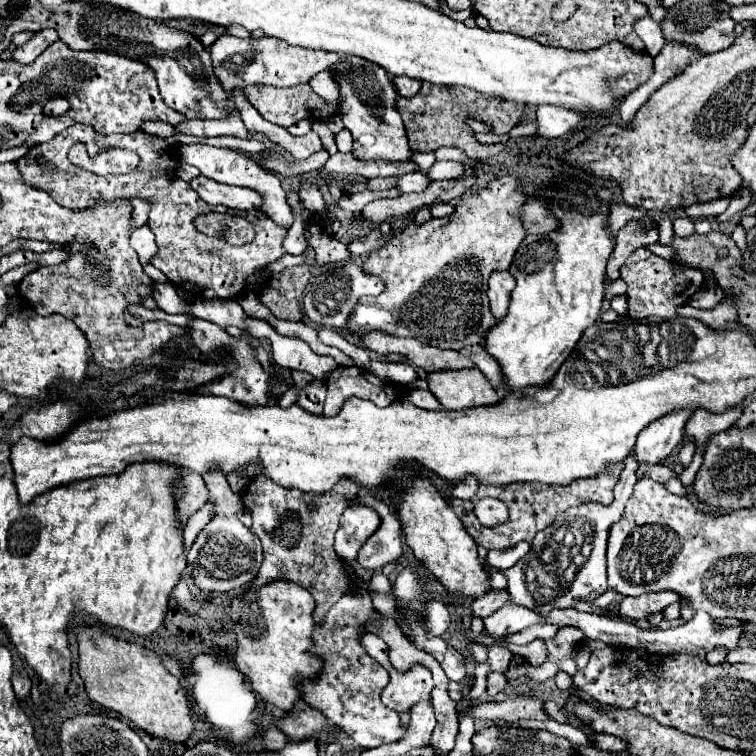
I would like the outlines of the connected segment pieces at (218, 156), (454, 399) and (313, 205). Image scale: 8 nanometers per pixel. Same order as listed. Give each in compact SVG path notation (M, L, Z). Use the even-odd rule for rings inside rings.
M190 144L190 146L180 146L180 162L196 166L206 178L212 178L222 184L234 184L234 186L246 186L252 190L258 190L264 196L264 206L262 212L268 214L278 226L290 228L294 224L294 212L286 202L286 192L280 186L280 180L266 172L258 162L252 158L246 158L244 152L238 150L226 150L226 148L212 148L206 144Z
M478 368L434 372L428 376L428 390L438 398L444 410L492 406L502 400Z
M304 184L300 188L300 196L302 196L302 202L304 206L312 212L312 214L322 214L328 210L328 204L324 202L320 190L316 186L310 186L310 184Z

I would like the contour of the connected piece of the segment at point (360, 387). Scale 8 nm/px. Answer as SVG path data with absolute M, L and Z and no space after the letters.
M358 366L336 368L326 380L326 388L328 388L324 404L326 416L338 414L342 402L350 396L370 400L376 406L388 406L394 402L394 392L400 392L400 386L384 382L378 376L374 376L370 370Z

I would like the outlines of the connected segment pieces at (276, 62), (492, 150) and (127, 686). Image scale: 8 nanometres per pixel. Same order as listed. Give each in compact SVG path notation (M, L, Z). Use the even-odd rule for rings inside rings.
M222 34L212 44L212 66L216 66L216 78L220 80L226 96L228 96L228 112L238 112L234 104L234 90L244 94L244 88L250 84L270 84L270 86L296 86L308 84L318 72L330 68L340 56L332 52L320 52L300 46L290 46L278 38L236 38L230 34Z
M422 84L420 92L414 98L398 98L396 106L404 120L406 136L412 150L434 152L442 146L454 146L464 150L468 158L490 158L502 150L502 146L474 146L474 132L464 122L468 116L492 124L494 134L502 136L520 122L520 116L524 112L524 104L490 98L464 86L438 86L438 84Z
M80 628L78 654L78 672L86 682L90 700L118 712L122 718L158 740L170 740L176 744L188 740L194 730L188 694L180 680L164 668L154 650L108 636L100 628Z

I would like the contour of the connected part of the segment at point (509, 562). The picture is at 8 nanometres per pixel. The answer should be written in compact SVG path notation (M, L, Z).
M518 542L516 546L504 548L504 550L488 550L488 564L496 570L506 570L512 568L524 554L528 554L530 544L528 542Z

